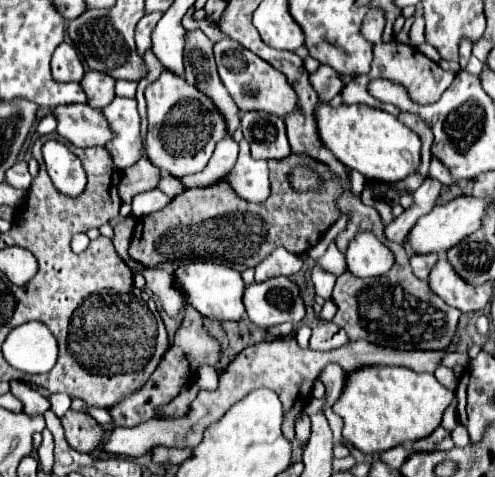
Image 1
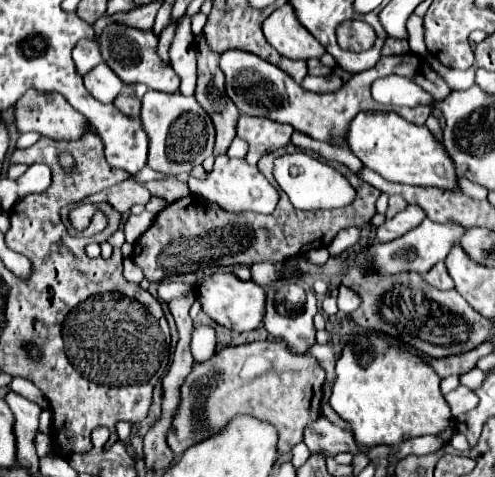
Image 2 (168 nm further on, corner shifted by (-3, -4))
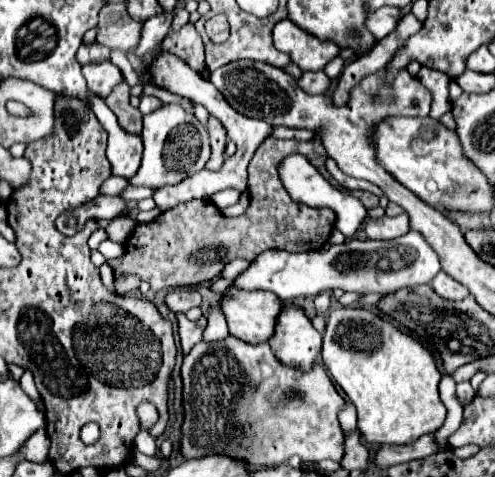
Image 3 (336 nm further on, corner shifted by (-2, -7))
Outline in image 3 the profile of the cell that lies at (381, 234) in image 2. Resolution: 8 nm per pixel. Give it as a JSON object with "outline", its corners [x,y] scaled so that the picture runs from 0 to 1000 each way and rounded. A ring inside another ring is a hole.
{"outline":[[[808,449],[808,453],[776,453],[776,457],[764,457],[764,461],[743,461],[739,465],[739,495],[752,499],[752,503],[792,503],[792,499],[804,499],[804,495],[816,495],[824,482],[828,482],[828,470],[824,470],[824,453],[820,449]]]}

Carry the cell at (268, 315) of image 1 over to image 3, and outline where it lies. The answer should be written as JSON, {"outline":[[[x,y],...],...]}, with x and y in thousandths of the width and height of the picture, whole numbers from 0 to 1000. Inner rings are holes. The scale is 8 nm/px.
{"outline":[[[574,637],[558,667],[545,730],[570,763],[618,776],[651,734],[651,704],[638,696],[610,642]]]}

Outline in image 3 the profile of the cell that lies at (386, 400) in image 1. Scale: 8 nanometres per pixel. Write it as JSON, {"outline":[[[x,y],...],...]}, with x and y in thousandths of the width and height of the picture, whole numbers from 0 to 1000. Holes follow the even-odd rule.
{"outline":[[[679,646],[663,662],[651,730],[655,767],[679,805],[699,822],[723,860],[723,901],[743,931],[832,931],[857,910],[877,910],[901,876],[901,855],[885,834],[885,801],[893,792],[873,742],[768,667],[764,654],[739,646]]]}

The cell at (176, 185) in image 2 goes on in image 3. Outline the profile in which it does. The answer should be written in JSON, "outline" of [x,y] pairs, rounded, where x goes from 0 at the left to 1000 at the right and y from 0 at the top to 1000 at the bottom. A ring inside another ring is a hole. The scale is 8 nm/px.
{"outline":[[[259,390],[251,403],[246,403],[246,415],[255,415],[259,423],[283,423],[291,415],[303,415],[311,407],[311,398],[303,394],[287,394],[287,390]]]}

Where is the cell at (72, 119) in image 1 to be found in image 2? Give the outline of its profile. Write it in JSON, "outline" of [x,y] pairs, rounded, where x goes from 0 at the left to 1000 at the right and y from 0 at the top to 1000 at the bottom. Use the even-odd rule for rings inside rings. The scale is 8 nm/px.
{"outline":[[[51,195],[30,220],[30,266],[38,279],[71,275],[83,287],[160,291],[176,249],[152,233],[119,195]]]}

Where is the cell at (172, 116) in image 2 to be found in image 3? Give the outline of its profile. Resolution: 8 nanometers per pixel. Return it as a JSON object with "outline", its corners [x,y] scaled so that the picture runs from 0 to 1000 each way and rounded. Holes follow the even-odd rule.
{"outline":[[[327,218],[319,231],[291,239],[287,247],[287,294],[291,294],[291,327],[279,365],[263,377],[271,390],[295,394],[327,394],[335,386],[360,386],[376,369],[408,356],[424,331],[424,298],[420,277],[408,256],[384,235],[376,235],[364,218]]]}

